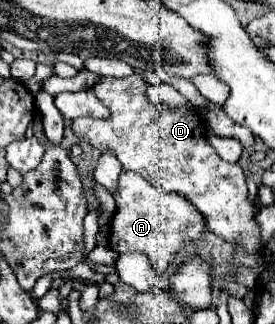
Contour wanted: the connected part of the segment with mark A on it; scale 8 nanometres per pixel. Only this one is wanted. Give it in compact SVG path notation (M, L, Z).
M122 171L118 179L118 191L114 195L116 199L116 215L110 223L110 249L116 253L128 253L128 251L140 251L146 253L154 265L154 269L164 275L172 273L180 261L186 255L186 245L190 241L200 239L204 231L204 219L188 203L182 199L182 195L166 193L164 189L148 183L140 175L132 171Z

